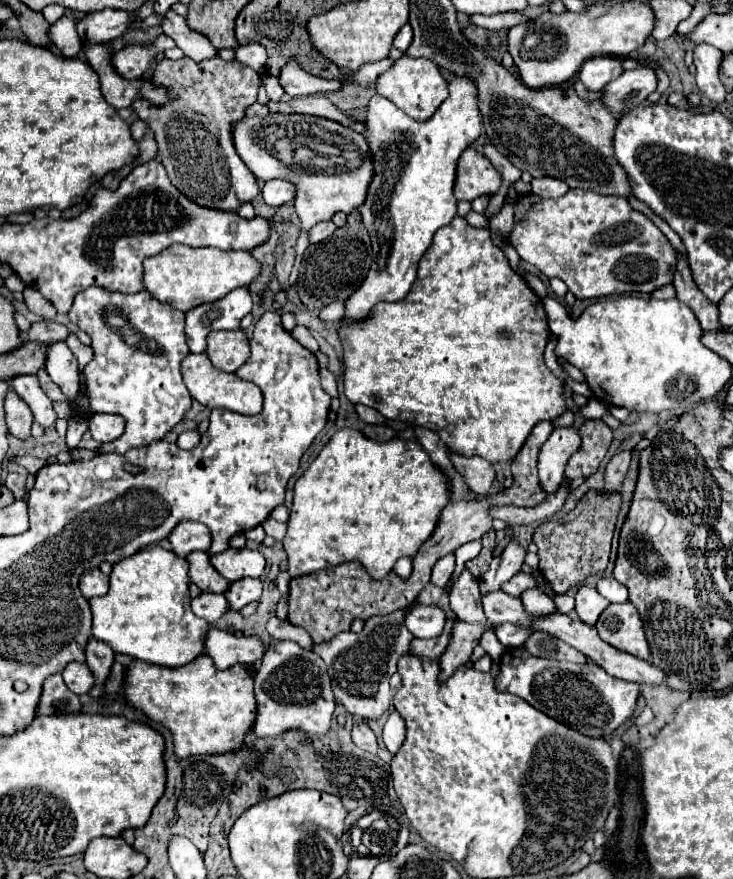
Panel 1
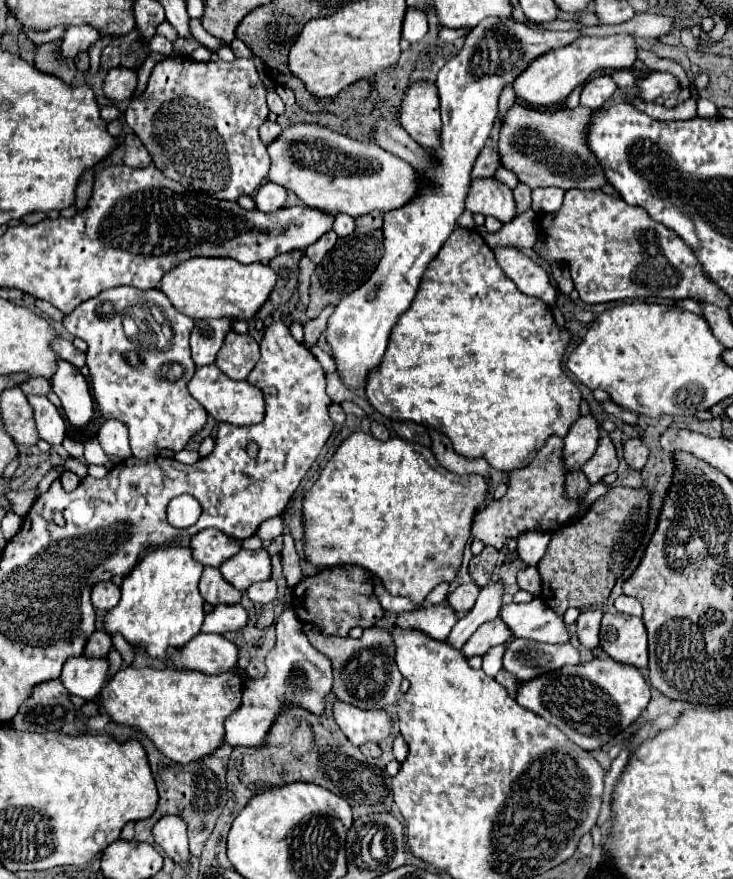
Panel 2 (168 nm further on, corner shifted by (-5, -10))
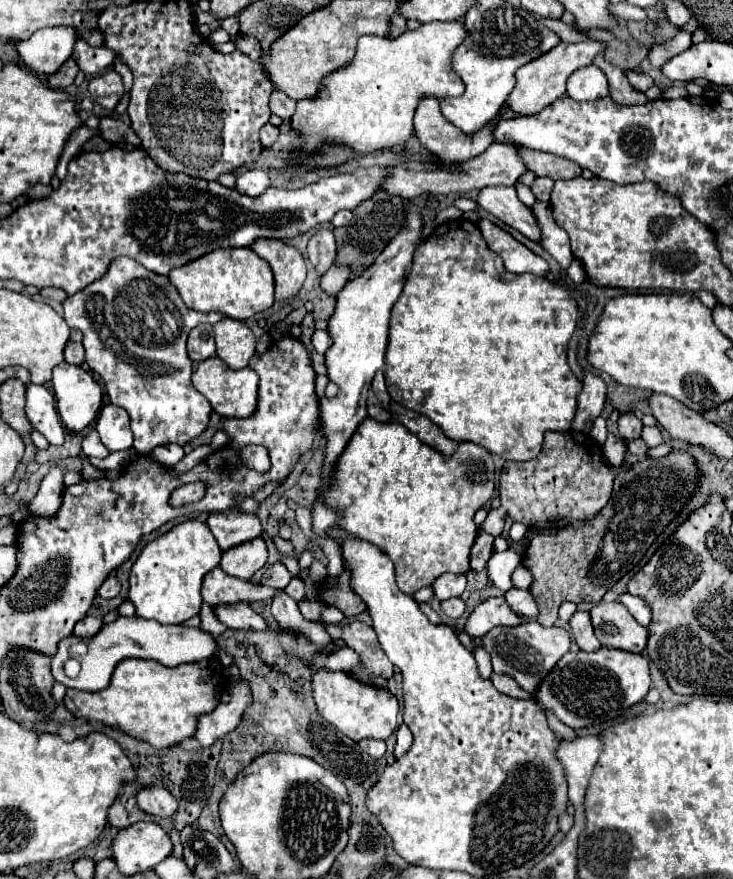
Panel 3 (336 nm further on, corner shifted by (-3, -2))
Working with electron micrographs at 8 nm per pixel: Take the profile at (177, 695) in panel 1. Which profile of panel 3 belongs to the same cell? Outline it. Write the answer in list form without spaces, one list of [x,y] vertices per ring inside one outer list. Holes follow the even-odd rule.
[[[127,658],[117,664],[111,676],[111,684],[105,690],[67,690],[63,704],[77,718],[119,728],[137,740],[149,742],[153,748],[171,748],[177,742],[193,736],[197,716],[211,712],[211,708],[219,704],[223,688],[227,688],[227,678],[213,674],[199,664],[167,668],[153,660]]]

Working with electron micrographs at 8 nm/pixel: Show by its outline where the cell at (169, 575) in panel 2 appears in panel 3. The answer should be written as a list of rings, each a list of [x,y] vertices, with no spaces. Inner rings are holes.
[[[197,518],[173,526],[149,542],[139,554],[129,576],[129,598],[137,608],[137,616],[153,618],[161,624],[179,624],[197,616],[201,610],[201,582],[207,572],[219,566],[221,552],[209,526]]]

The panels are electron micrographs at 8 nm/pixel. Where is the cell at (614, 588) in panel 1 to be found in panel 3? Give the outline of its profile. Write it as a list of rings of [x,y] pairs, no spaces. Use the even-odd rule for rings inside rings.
[[[625,592],[625,594],[619,598],[619,602],[627,606],[627,610],[631,612],[631,616],[633,616],[643,628],[649,628],[649,624],[651,624],[651,610],[649,610],[649,606],[647,606],[647,602],[645,602],[643,598]]]

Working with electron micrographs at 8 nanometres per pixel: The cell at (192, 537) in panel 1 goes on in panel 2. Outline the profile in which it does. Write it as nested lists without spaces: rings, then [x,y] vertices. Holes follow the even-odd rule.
[[[209,528],[191,538],[191,556],[203,566],[221,566],[241,550],[241,542],[229,540],[223,532]]]

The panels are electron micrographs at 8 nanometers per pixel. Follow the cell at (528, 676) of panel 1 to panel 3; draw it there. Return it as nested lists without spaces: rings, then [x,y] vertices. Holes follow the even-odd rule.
[[[599,648],[597,652],[567,652],[541,682],[535,700],[557,714],[573,730],[617,718],[625,708],[641,702],[651,688],[649,660],[643,654]]]

